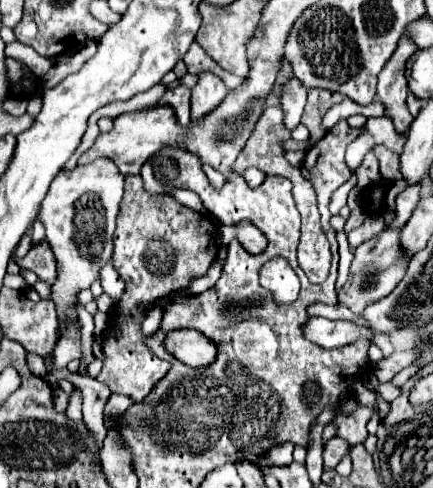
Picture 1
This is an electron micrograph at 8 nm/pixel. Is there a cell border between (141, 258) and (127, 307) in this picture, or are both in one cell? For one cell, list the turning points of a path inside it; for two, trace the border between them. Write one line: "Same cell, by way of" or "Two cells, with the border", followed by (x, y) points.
Same cell, by way of (144, 284)

